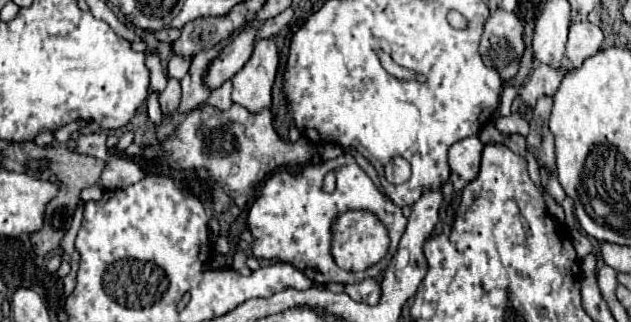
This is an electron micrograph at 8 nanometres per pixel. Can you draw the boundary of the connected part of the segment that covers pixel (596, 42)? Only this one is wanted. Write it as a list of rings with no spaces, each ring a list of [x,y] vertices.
[[[578,21],[570,25],[568,43],[566,43],[566,57],[570,59],[572,67],[582,67],[590,55],[596,55],[602,49],[604,35],[598,25],[590,21]]]

